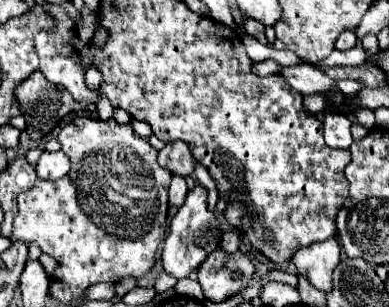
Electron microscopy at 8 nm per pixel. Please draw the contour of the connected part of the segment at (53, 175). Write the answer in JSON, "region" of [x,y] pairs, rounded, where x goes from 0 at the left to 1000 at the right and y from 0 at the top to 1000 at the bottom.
{"region":[[[111,492],[95,524],[95,577],[100,583],[152,583],[177,557],[177,518],[162,492]]]}

